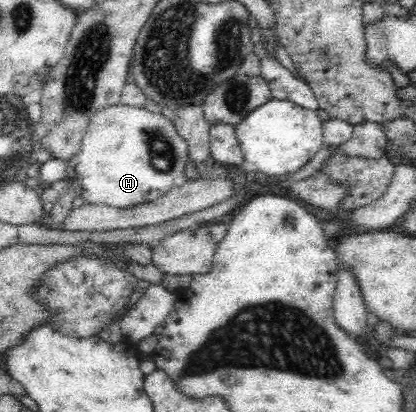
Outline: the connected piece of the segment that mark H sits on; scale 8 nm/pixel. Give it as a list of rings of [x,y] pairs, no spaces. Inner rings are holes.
[[[124,104],[94,113],[80,151],[67,163],[66,182],[84,202],[126,209],[154,201],[174,187],[188,162],[188,146],[162,113]]]

